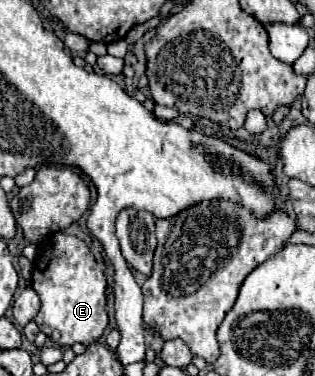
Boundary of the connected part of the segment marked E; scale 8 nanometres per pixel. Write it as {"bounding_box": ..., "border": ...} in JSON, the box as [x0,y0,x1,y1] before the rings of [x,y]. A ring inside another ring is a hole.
{"bounding_box":[31,232,109,346],"border":[[[65,232],[51,234],[47,242],[39,246],[39,256],[35,260],[31,280],[31,286],[41,298],[41,308],[39,314],[35,316],[35,322],[39,324],[39,330],[59,346],[73,346],[75,342],[89,346],[107,328],[109,324],[105,312],[107,282],[103,270],[105,266],[93,258],[89,246],[83,240],[69,236]]]}

